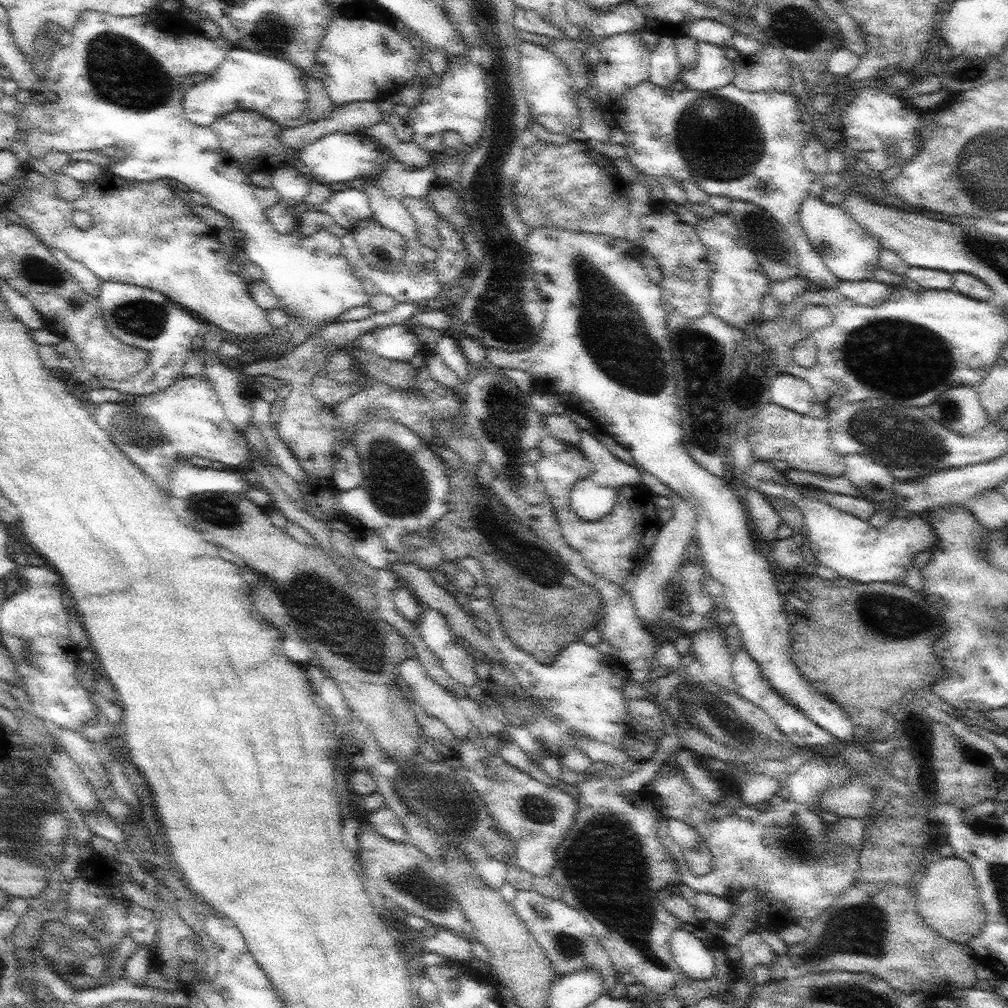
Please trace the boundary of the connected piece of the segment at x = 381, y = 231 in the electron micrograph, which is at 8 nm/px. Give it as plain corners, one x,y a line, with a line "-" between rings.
374,217
358,222
351,228
362,253
363,261
380,270
398,270
403,263
405,238
375,220

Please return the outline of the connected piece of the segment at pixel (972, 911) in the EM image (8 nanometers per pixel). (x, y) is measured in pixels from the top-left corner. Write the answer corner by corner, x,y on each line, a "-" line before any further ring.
956,855
932,860
916,878
918,914
925,925
947,942
969,945
986,926
987,910
984,909
978,881
968,861

